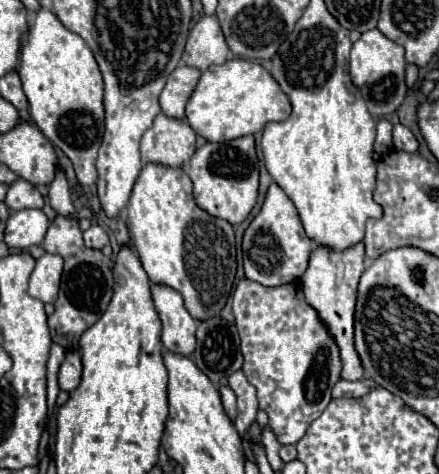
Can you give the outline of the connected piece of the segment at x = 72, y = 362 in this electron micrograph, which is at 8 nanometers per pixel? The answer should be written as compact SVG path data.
M78 350L66 352L66 360L62 362L60 372L58 372L58 386L60 386L60 390L72 392L78 386L78 382L80 382L80 374L82 374L80 352Z

